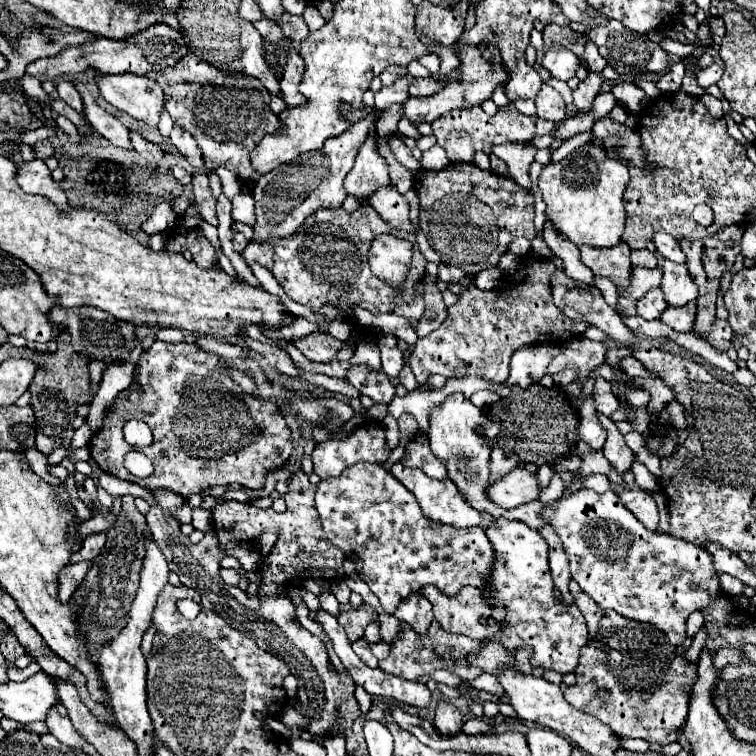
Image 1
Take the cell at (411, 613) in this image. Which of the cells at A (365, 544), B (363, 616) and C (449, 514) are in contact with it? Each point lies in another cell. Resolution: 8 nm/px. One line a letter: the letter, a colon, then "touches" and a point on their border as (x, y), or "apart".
A: touches (403, 599)
B: apart
C: apart

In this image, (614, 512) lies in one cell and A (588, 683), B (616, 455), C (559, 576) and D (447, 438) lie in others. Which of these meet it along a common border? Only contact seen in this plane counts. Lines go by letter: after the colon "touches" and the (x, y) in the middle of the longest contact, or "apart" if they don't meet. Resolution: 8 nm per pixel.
A: touches (644, 624)
B: apart
C: touches (563, 549)
D: touches (543, 516)

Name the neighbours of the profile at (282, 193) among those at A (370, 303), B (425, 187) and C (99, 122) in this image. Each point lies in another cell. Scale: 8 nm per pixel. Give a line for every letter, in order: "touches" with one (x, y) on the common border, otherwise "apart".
A: touches (299, 226)
B: apart
C: apart

